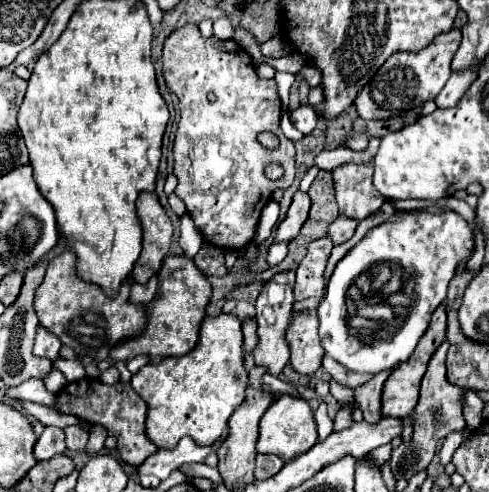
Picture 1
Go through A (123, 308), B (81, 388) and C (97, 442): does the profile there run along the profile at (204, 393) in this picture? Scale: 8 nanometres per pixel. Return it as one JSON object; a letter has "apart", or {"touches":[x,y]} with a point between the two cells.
{"A":"apart","B":{"touches":[145,416]},"C":"apart"}

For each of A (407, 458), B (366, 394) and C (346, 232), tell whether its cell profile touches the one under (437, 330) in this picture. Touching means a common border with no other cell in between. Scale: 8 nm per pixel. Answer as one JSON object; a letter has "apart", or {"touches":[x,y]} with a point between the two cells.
{"A":{"touches":[423,376]},"B":{"touches":[381,393]},"C":"apart"}

